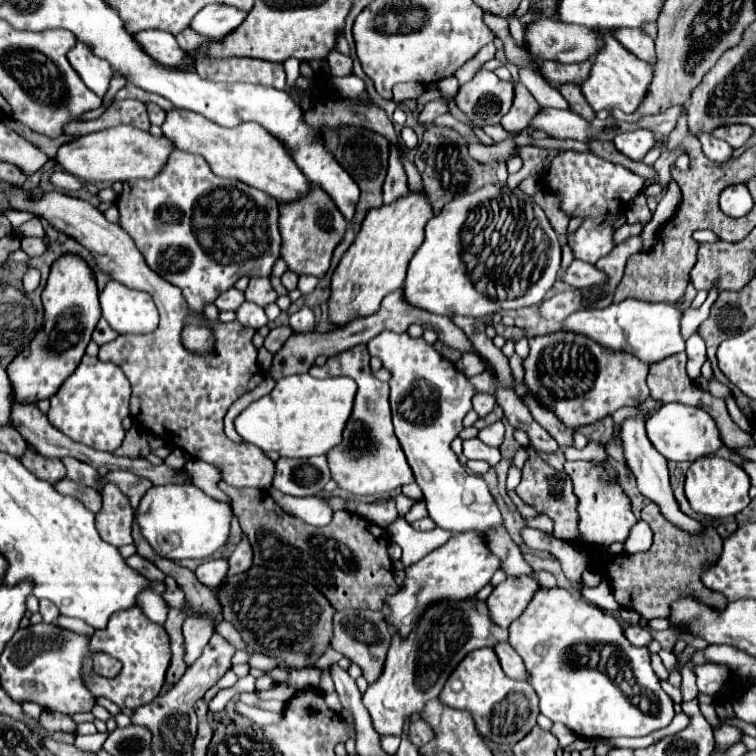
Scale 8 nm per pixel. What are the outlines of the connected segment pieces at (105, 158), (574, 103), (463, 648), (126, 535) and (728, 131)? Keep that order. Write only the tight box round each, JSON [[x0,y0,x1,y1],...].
[[57,126,175,182],[559,86,595,118],[363,598,507,736],[95,482,133,548],[713,124,753,148]]

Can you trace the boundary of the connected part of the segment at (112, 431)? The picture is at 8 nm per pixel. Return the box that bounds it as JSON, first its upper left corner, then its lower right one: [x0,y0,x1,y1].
[47,354,131,452]

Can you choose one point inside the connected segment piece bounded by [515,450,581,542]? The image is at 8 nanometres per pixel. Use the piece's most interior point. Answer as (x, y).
(550, 491)

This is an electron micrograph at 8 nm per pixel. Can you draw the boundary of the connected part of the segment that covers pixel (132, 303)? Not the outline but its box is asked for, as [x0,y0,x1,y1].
[99,280,157,334]

